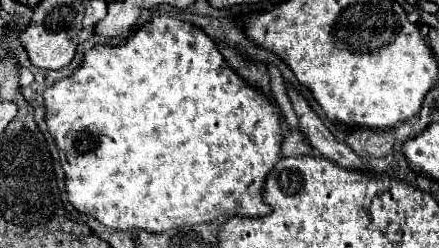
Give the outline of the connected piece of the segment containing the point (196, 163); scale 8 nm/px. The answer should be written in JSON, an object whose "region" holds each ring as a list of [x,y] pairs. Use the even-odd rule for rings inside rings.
{"region":[[[155,16],[151,22],[135,30],[125,44],[119,46],[95,46],[85,54],[81,68],[71,76],[55,82],[45,90],[45,108],[47,108],[47,128],[55,138],[59,148],[63,170],[67,176],[67,194],[69,202],[83,214],[93,212],[99,222],[117,230],[147,230],[147,232],[165,232],[179,226],[193,226],[213,220],[223,220],[229,216],[265,216],[271,212],[271,206],[263,202],[263,186],[273,166],[281,160],[281,148],[285,142],[285,114],[273,96],[267,96],[257,86],[243,80],[221,56],[215,42],[191,22],[183,22],[169,16]]]}

